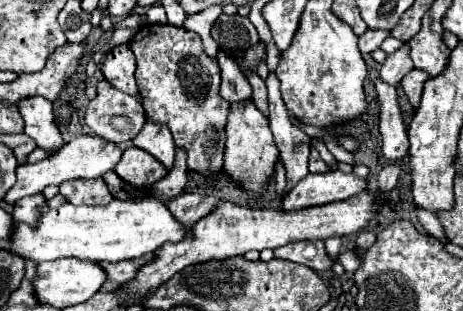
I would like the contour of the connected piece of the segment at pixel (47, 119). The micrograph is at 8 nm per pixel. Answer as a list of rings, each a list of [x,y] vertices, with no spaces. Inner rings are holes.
[[[23,98],[17,108],[25,120],[25,134],[31,136],[39,148],[59,150],[63,146],[61,132],[53,120],[53,104],[47,98]]]

